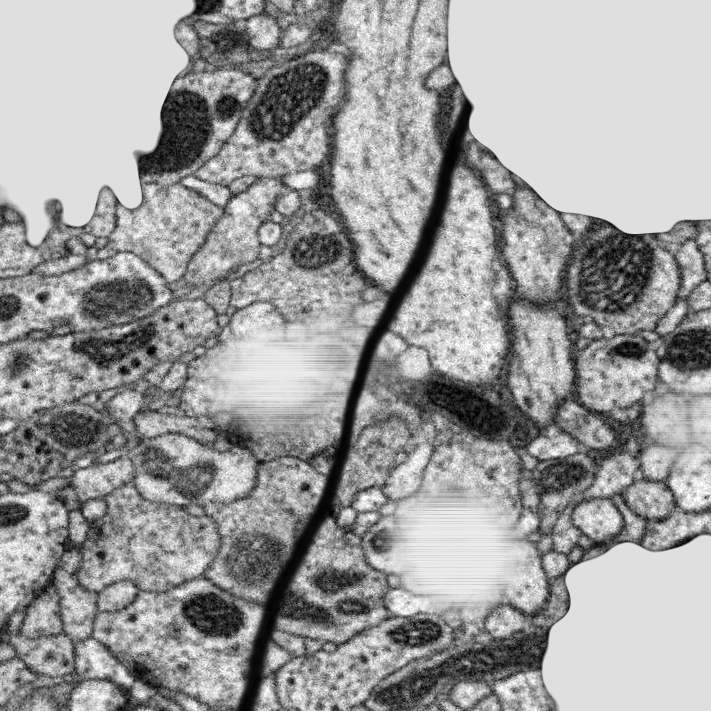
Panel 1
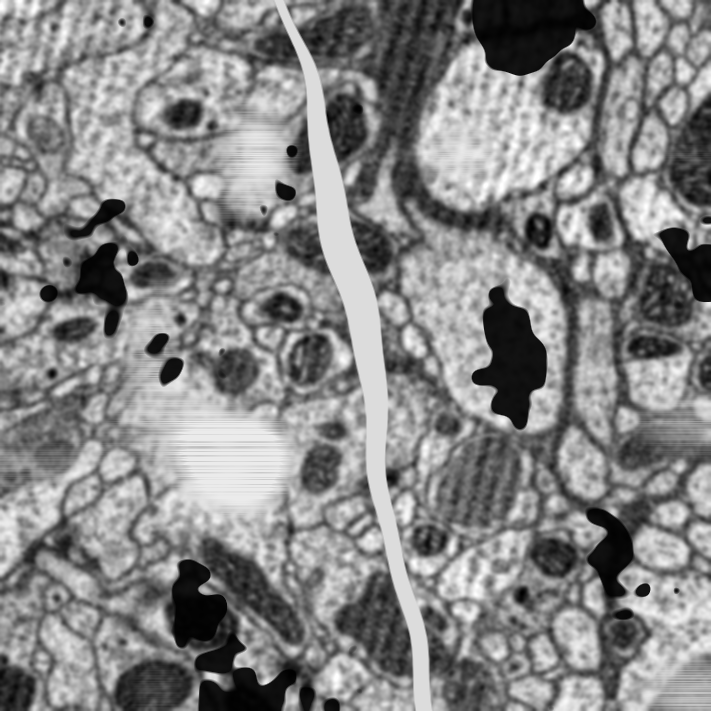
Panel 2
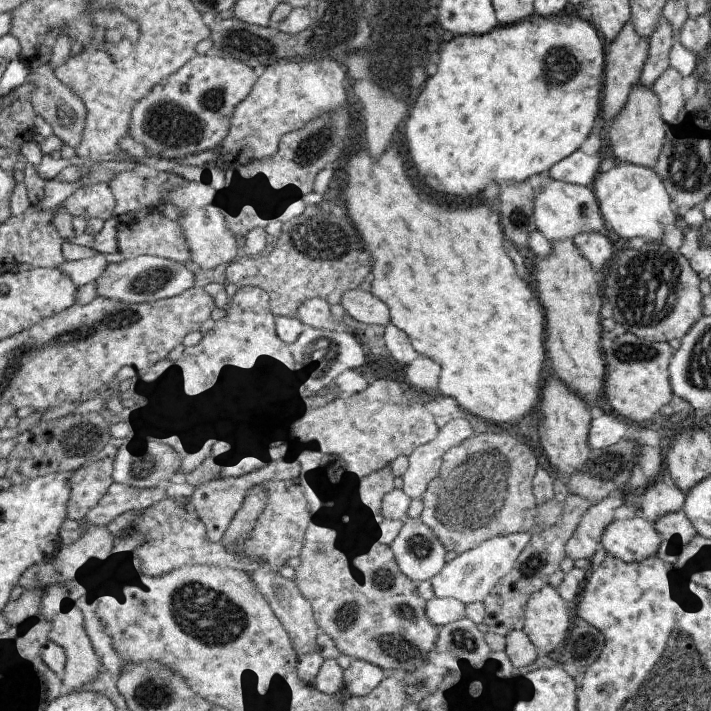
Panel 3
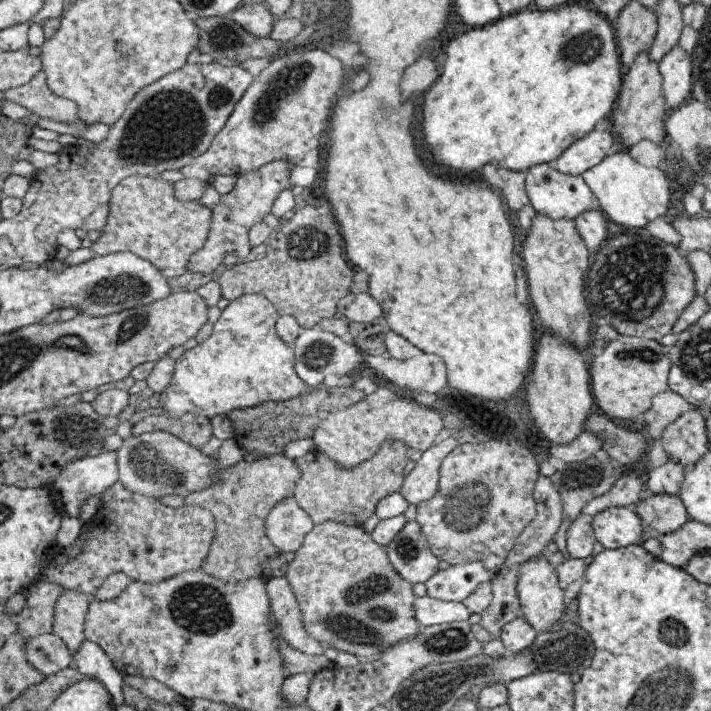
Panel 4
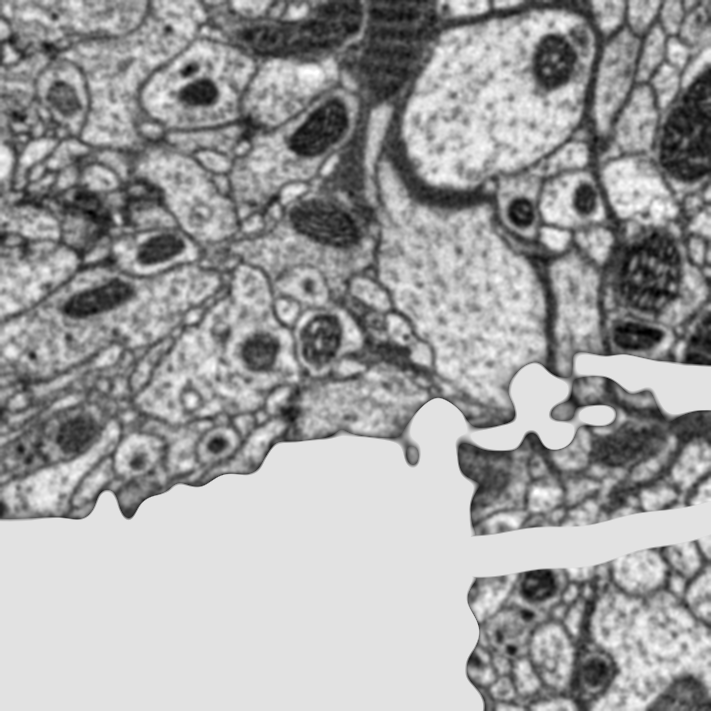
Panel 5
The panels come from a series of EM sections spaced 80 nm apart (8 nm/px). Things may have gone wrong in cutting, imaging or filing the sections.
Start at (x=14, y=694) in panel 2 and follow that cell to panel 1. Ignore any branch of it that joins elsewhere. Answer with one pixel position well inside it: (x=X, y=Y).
(x=1, y=681)

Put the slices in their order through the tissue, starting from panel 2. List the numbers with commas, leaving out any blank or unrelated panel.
2, 5, 3, 4, 1

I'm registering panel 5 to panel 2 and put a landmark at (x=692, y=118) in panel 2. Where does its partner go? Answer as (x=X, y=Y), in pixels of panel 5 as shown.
(x=681, y=104)

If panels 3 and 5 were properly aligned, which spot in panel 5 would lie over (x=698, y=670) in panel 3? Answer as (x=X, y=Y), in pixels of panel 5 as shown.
(x=701, y=701)

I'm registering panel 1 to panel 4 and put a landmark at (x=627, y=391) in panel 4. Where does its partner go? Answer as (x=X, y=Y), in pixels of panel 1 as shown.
(x=615, y=386)

